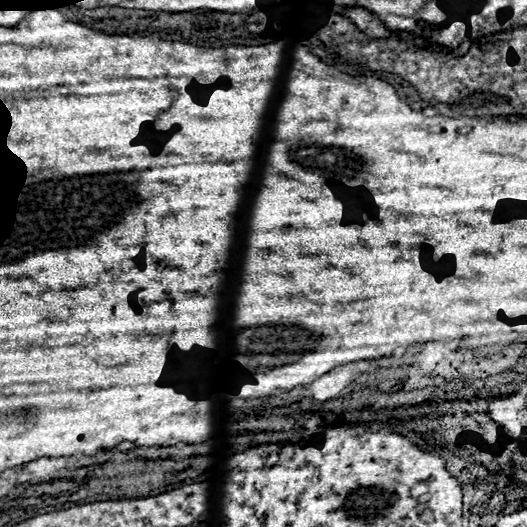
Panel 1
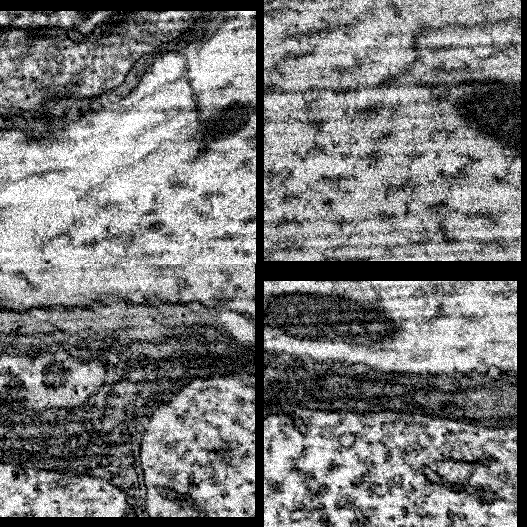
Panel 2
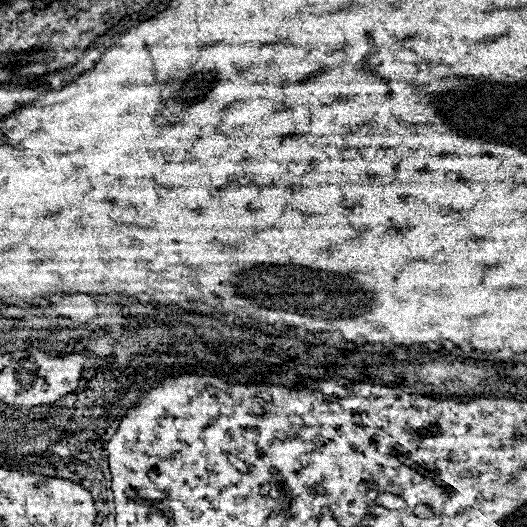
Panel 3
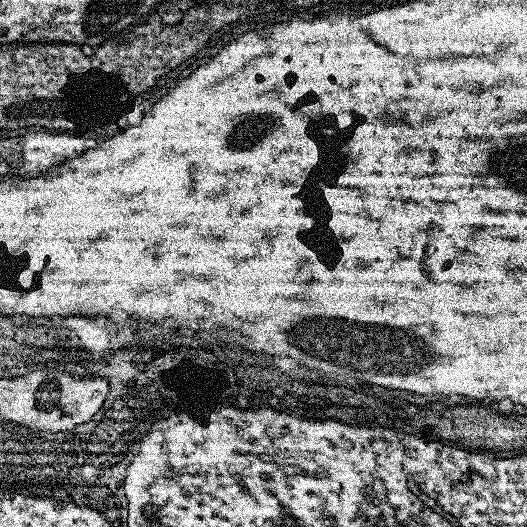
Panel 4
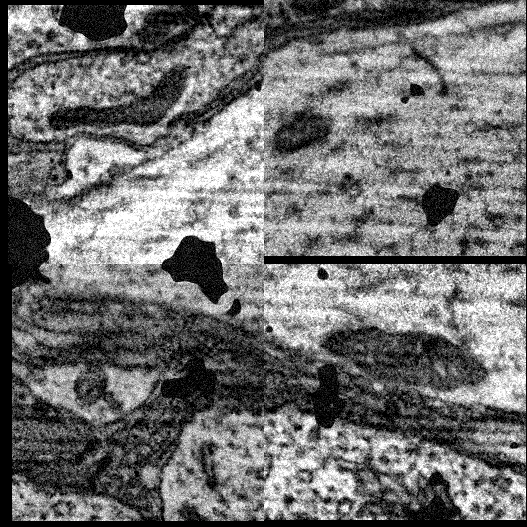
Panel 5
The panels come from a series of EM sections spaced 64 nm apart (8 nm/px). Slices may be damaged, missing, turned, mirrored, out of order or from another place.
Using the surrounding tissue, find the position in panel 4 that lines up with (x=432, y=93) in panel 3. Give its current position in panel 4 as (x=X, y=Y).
(x=476, y=148)

